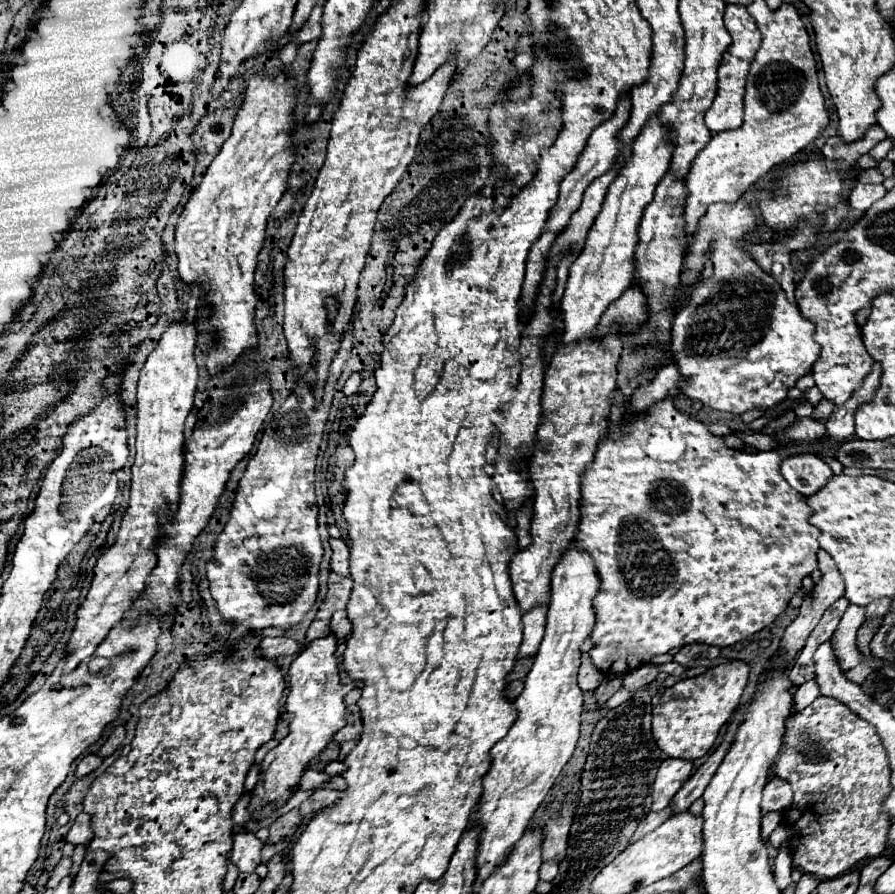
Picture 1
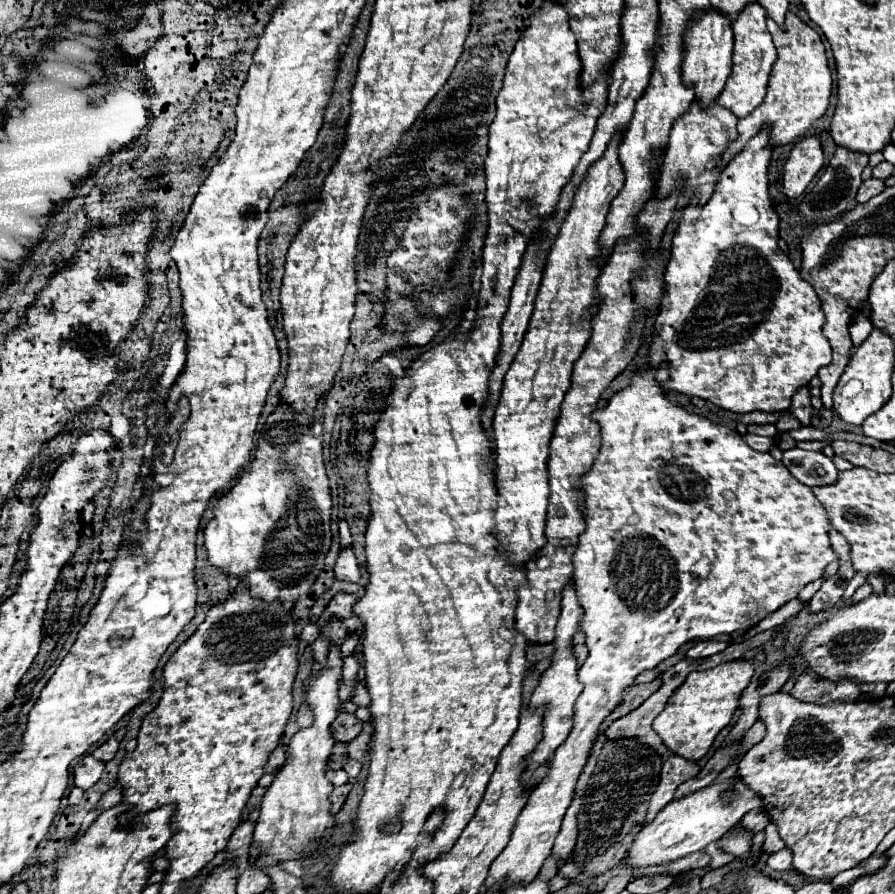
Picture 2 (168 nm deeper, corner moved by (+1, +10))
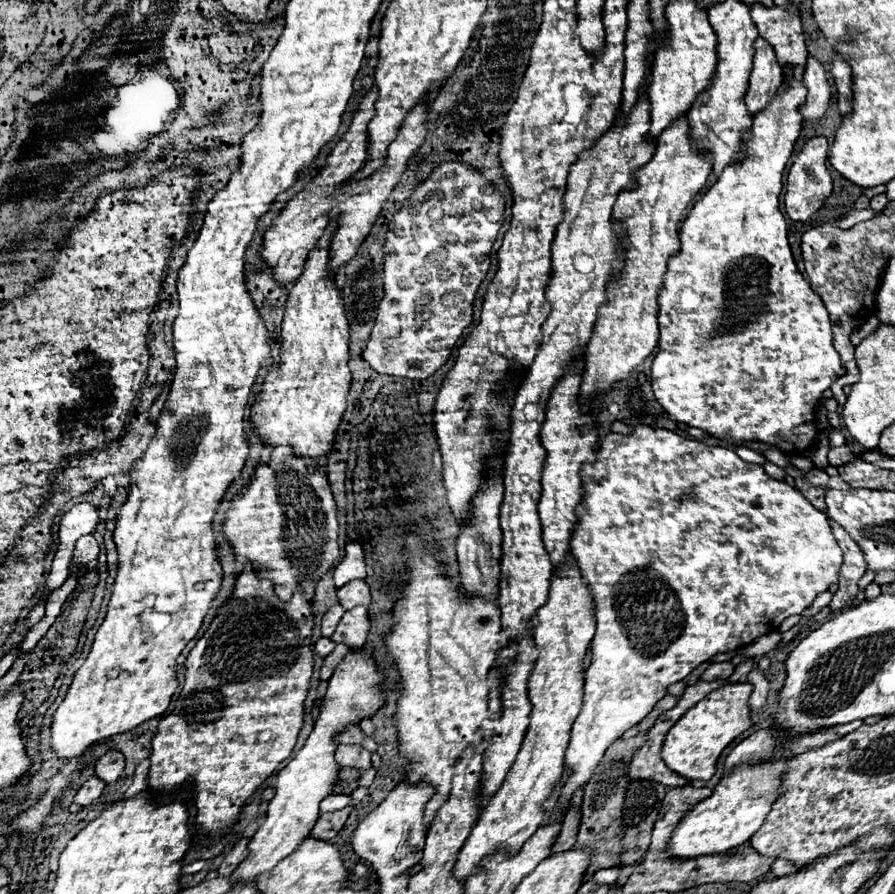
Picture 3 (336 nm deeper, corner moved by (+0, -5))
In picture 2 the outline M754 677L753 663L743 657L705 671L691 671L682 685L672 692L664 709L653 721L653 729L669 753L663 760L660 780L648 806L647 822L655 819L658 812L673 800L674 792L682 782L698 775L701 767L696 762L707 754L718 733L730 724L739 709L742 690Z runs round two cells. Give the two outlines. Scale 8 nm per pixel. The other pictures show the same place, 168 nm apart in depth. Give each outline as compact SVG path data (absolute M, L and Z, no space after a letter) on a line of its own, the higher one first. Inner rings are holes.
M745 657L725 661L705 671L691 671L653 721L653 729L669 753L695 762L704 757L714 738L732 721L735 711L739 709L742 690L754 677L753 663Z
M668 753L665 760L663 760L658 786L656 786L656 791L652 794L648 806L647 822L655 819L658 812L670 800L673 800L674 792L676 792L676 789L682 782L694 778L700 770L701 767L695 761L684 759L680 755Z

